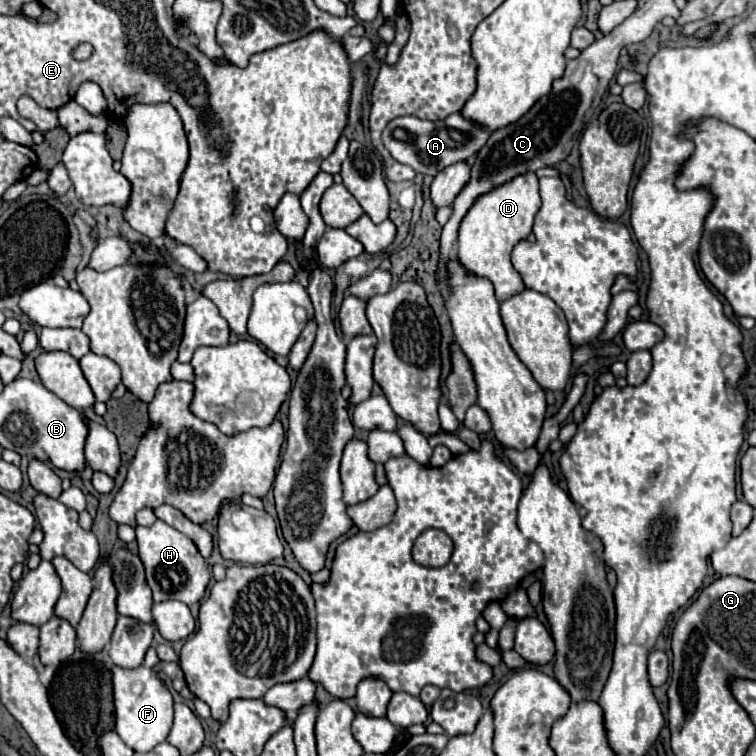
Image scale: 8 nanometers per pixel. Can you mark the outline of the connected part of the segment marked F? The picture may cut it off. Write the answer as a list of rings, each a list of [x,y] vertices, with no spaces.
[[[112,666],[112,688],[116,708],[116,732],[134,752],[148,752],[166,740],[174,718],[174,700],[158,674],[146,666],[124,670]]]

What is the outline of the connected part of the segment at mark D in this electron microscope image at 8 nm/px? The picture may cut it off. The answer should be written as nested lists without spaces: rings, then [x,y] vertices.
[[[528,172],[494,188],[486,196],[480,196],[460,224],[456,248],[458,260],[470,274],[488,278],[494,284],[494,294],[498,302],[504,302],[524,290],[522,276],[514,270],[510,254],[520,240],[530,236],[534,216],[538,210],[540,210],[538,178],[534,172]]]

